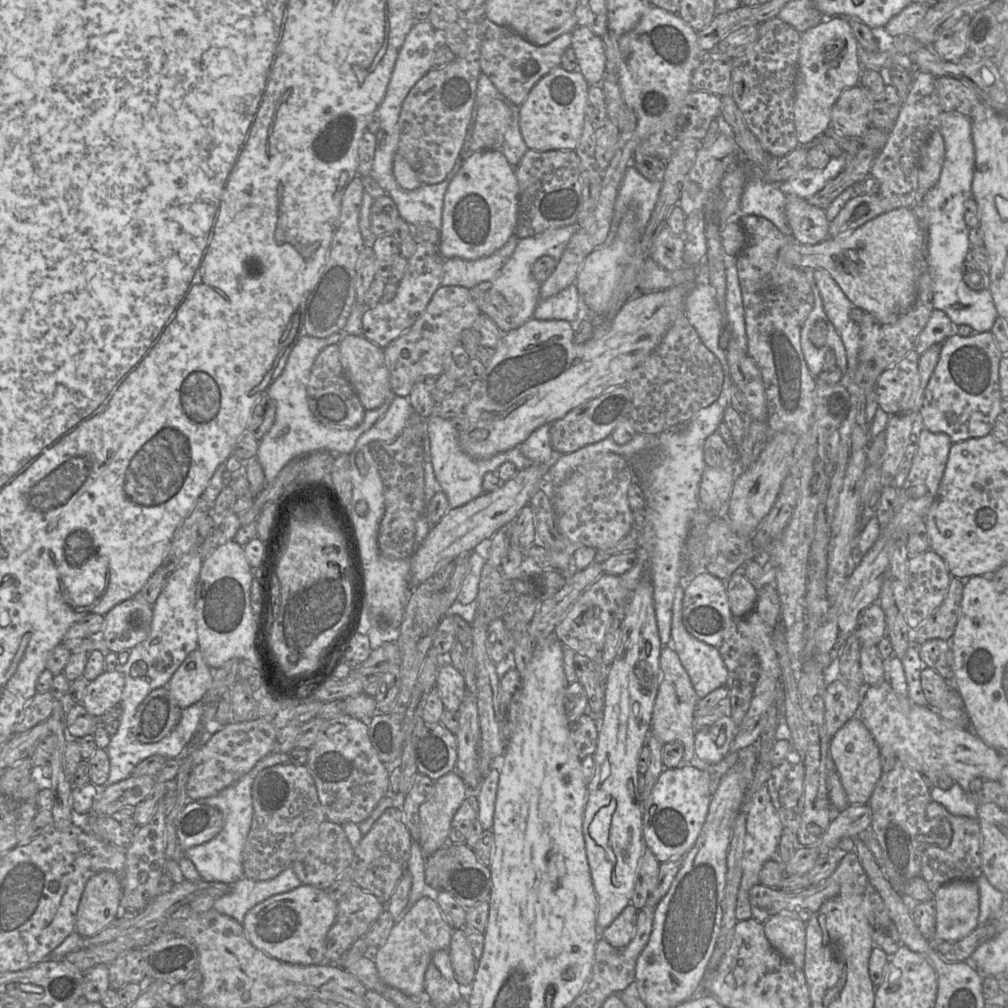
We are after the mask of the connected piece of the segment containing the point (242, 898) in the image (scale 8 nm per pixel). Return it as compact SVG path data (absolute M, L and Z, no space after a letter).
M288 867L273 879L254 881L242 877L230 886L230 891L215 899L213 909L243 923L246 913L271 896L289 892L302 885L293 867Z

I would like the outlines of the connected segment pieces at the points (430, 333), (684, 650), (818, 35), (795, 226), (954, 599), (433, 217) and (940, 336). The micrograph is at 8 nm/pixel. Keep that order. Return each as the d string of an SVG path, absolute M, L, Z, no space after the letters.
M440 286L423 315L410 329L383 349L393 393L408 398L413 385L420 377L441 375L444 372L447 351L460 342L462 332L472 328L480 314L470 289L463 286Z
M681 576L680 584L677 586L673 606L672 606L672 618L671 618L671 647L678 655L680 662L686 670L694 690L698 698L704 698L712 691L718 689L721 686L726 685L730 679L730 672L728 671L725 663L719 653L719 650L715 647L707 645L692 635L690 635L685 629L682 622L682 601L684 595L686 579Z
M843 16L824 19L801 33L794 97L794 125L799 145L808 144L825 133L831 125L832 107L842 91L859 84L863 68L858 47L849 21Z
M795 195L786 196L785 213L792 236L798 243L816 244L828 237L829 221L825 209Z
M951 578L942 604L926 621L912 629L912 643L920 646L929 639L951 640L959 618L963 588L959 578Z
M465 136L464 144L461 148L460 154L451 169L447 177L440 183L437 184L421 184L415 190L404 190L397 183L396 179L392 180L391 173L389 178L378 178L379 185L385 190L386 194L389 195L397 206L399 215L411 226L428 225L437 230L440 230L442 225L442 211L444 204L445 192L449 186L450 181L453 179L455 174L459 171L463 163L473 153L470 149L471 137Z
M934 309L927 324L919 334L914 350L921 355L931 346L943 344L953 333L956 333L955 325L948 315L942 310Z

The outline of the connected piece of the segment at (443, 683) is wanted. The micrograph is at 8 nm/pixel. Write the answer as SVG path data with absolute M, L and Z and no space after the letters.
M446 663L438 671L435 688L439 691L445 709L458 712L466 696L463 674L451 663Z

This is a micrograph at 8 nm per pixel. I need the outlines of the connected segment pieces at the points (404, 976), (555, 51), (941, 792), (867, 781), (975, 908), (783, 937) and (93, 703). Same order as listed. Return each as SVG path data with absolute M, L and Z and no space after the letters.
M420 897L409 911L396 920L385 943L376 952L374 962L384 983L409 997L424 997L424 977L433 954L449 950L453 928L446 922L437 902Z
M484 17L479 21L480 67L497 90L520 106L533 86L546 74L561 66L561 59L571 46L571 33L564 33L546 45L538 46L507 27Z
M957 783L946 790L932 785L931 801L943 805L953 815L977 818L980 794L968 794Z
M859 716L848 720L830 739L829 755L852 805L867 805L881 777L879 746Z
M954 880L934 893L934 942L958 941L979 926L979 888L975 880Z
M774 915L764 924L766 938L786 960L801 969L805 962L806 922L786 915Z
M104 671L88 684L82 706L93 717L100 717L120 704L124 686L122 671Z

